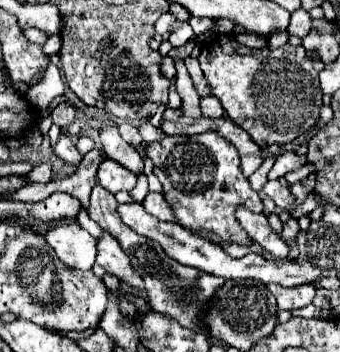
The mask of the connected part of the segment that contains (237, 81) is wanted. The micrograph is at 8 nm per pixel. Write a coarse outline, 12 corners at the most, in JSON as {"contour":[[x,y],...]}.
{"contour":[[218,35],[198,61],[226,115],[258,145],[318,121],[302,45]]}

